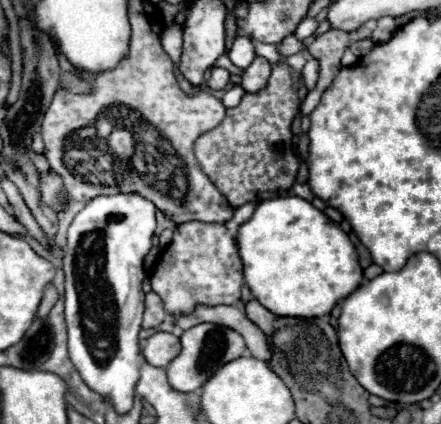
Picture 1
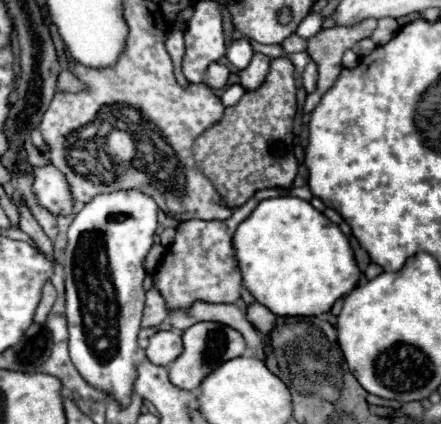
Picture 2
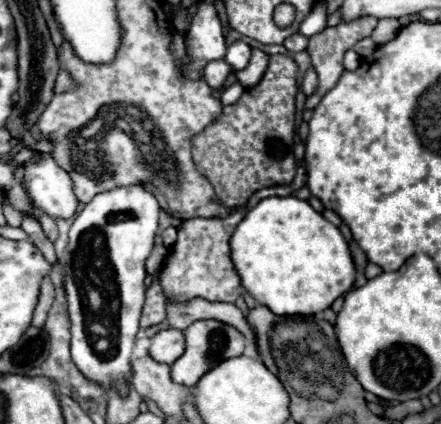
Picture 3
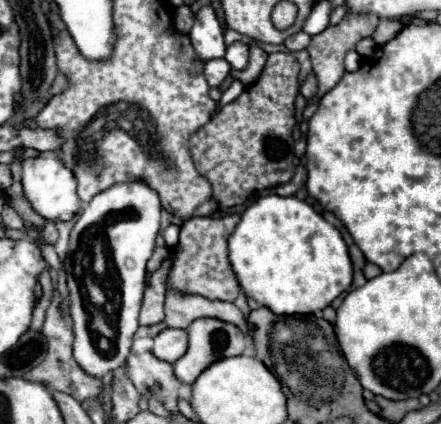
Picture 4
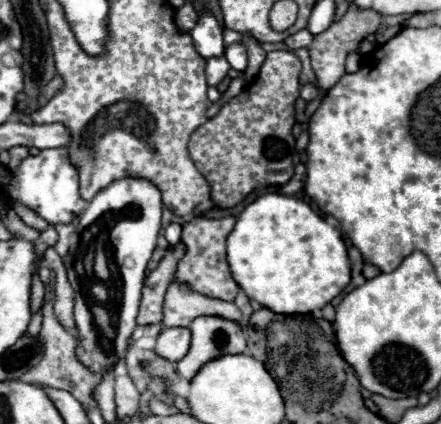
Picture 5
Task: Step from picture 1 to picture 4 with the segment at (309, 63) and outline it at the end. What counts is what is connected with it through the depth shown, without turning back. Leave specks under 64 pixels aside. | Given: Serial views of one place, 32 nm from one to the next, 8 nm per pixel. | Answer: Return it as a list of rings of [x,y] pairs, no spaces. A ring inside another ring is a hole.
[[[310,74],[310,76],[304,80],[302,88],[300,88],[302,96],[304,96],[306,100],[310,100],[310,98],[316,94],[316,86],[318,86],[318,80],[316,80],[316,76],[314,76],[314,74]]]

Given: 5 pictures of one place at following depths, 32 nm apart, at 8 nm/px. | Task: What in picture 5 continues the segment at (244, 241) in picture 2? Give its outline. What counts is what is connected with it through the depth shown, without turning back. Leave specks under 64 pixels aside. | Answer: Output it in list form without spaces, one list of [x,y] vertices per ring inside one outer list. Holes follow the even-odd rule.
[[[264,194],[244,208],[234,230],[228,236],[228,264],[234,280],[250,300],[270,308],[276,314],[310,314],[322,310],[350,284],[350,260],[340,232],[330,226],[310,204],[296,196]]]

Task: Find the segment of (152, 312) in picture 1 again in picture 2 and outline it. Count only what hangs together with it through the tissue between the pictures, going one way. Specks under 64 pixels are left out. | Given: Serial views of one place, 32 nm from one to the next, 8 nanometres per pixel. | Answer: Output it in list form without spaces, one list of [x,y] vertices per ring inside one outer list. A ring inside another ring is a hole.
[[[152,288],[150,292],[146,292],[146,308],[144,308],[144,318],[142,318],[142,328],[158,326],[166,316],[168,316],[168,310],[164,308],[164,298]]]

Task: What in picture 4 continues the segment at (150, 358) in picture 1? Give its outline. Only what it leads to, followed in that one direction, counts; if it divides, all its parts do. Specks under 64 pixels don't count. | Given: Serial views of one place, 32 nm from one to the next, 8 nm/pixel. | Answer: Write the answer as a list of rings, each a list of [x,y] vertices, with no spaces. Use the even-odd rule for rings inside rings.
[[[166,328],[166,330],[162,330],[162,332],[154,338],[152,354],[154,354],[158,360],[164,360],[164,362],[174,364],[180,356],[184,356],[186,346],[188,346],[186,330]]]

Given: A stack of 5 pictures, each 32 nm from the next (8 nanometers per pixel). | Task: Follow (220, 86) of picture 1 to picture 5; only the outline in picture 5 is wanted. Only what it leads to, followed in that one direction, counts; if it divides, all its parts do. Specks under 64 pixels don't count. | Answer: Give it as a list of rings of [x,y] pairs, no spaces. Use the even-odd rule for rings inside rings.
[[[210,58],[206,64],[206,80],[210,86],[218,86],[222,82],[222,78],[228,74],[230,64],[226,62],[226,58]]]

